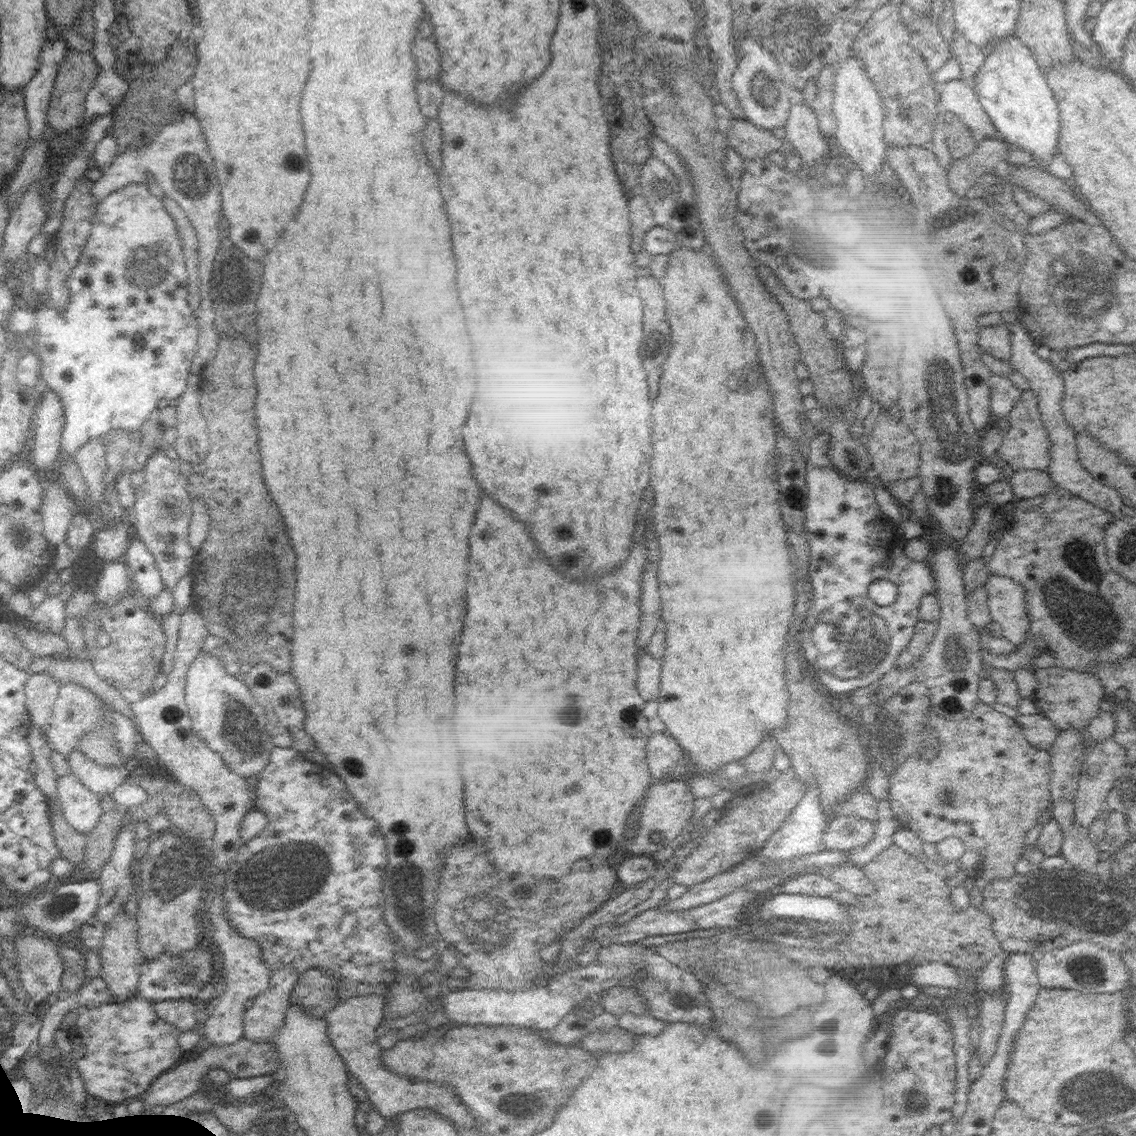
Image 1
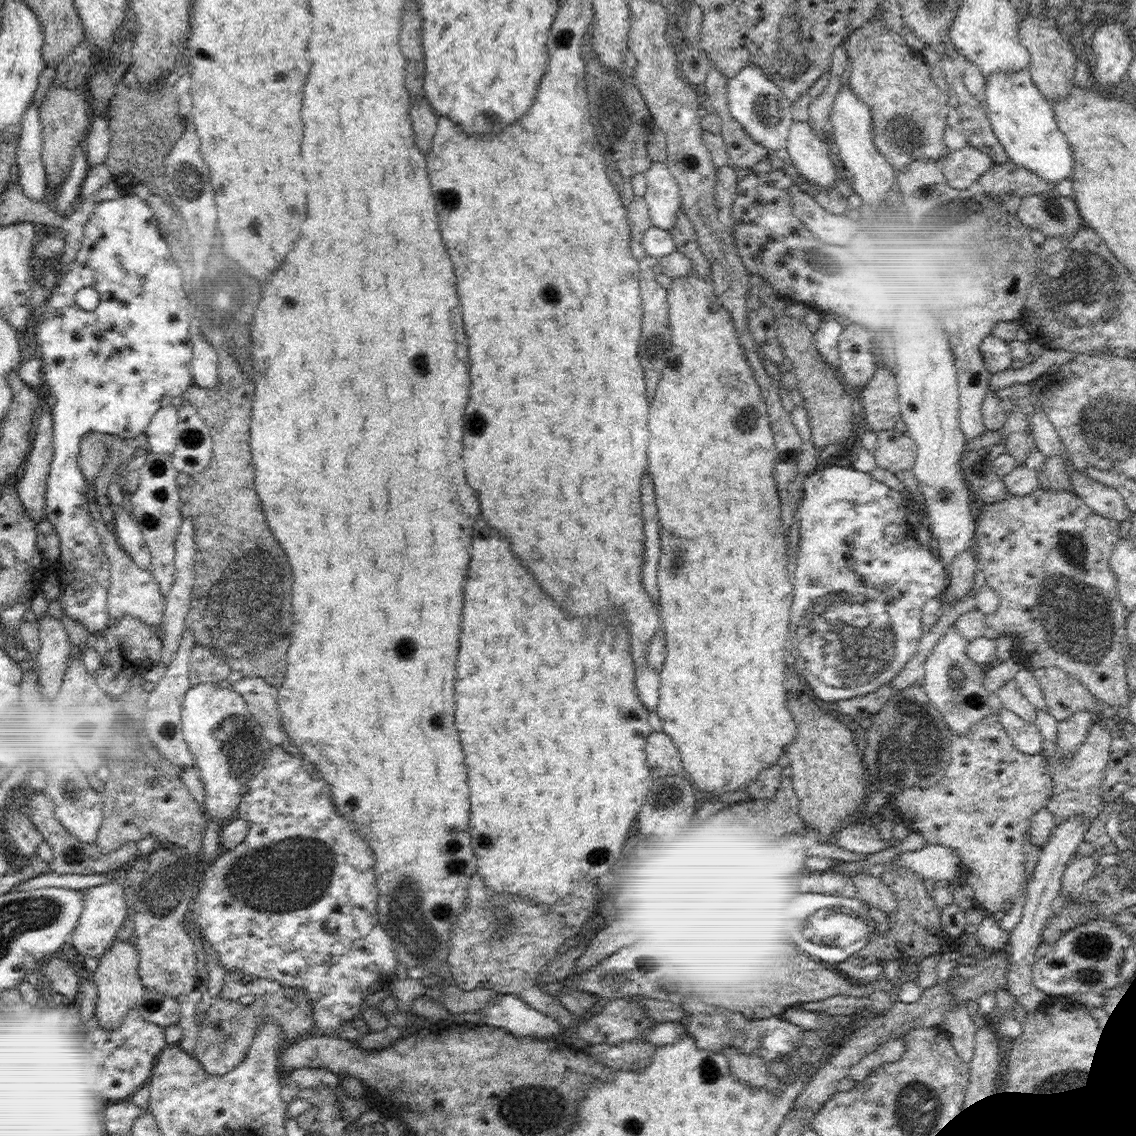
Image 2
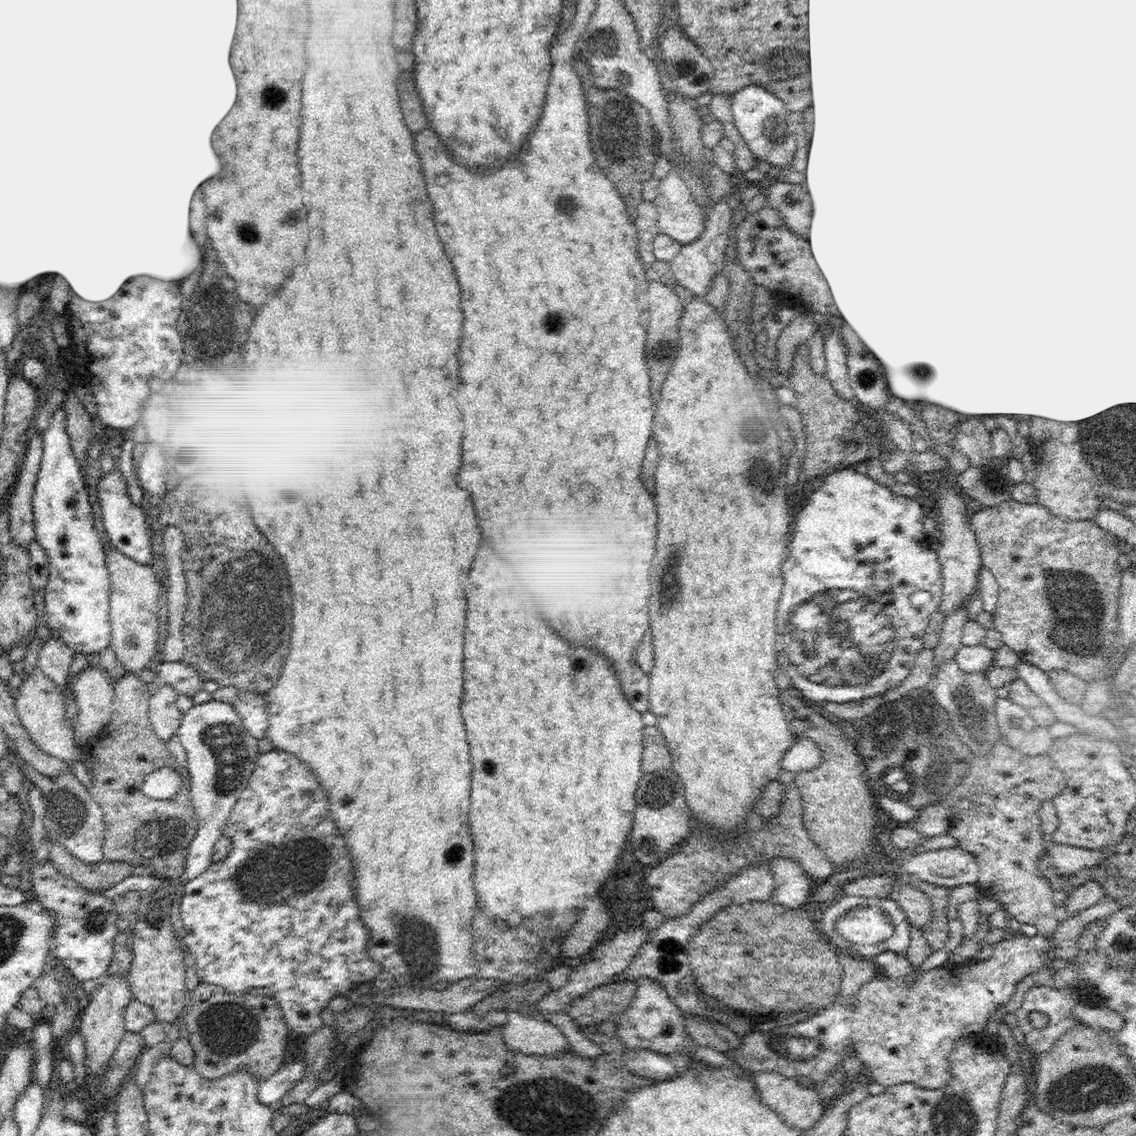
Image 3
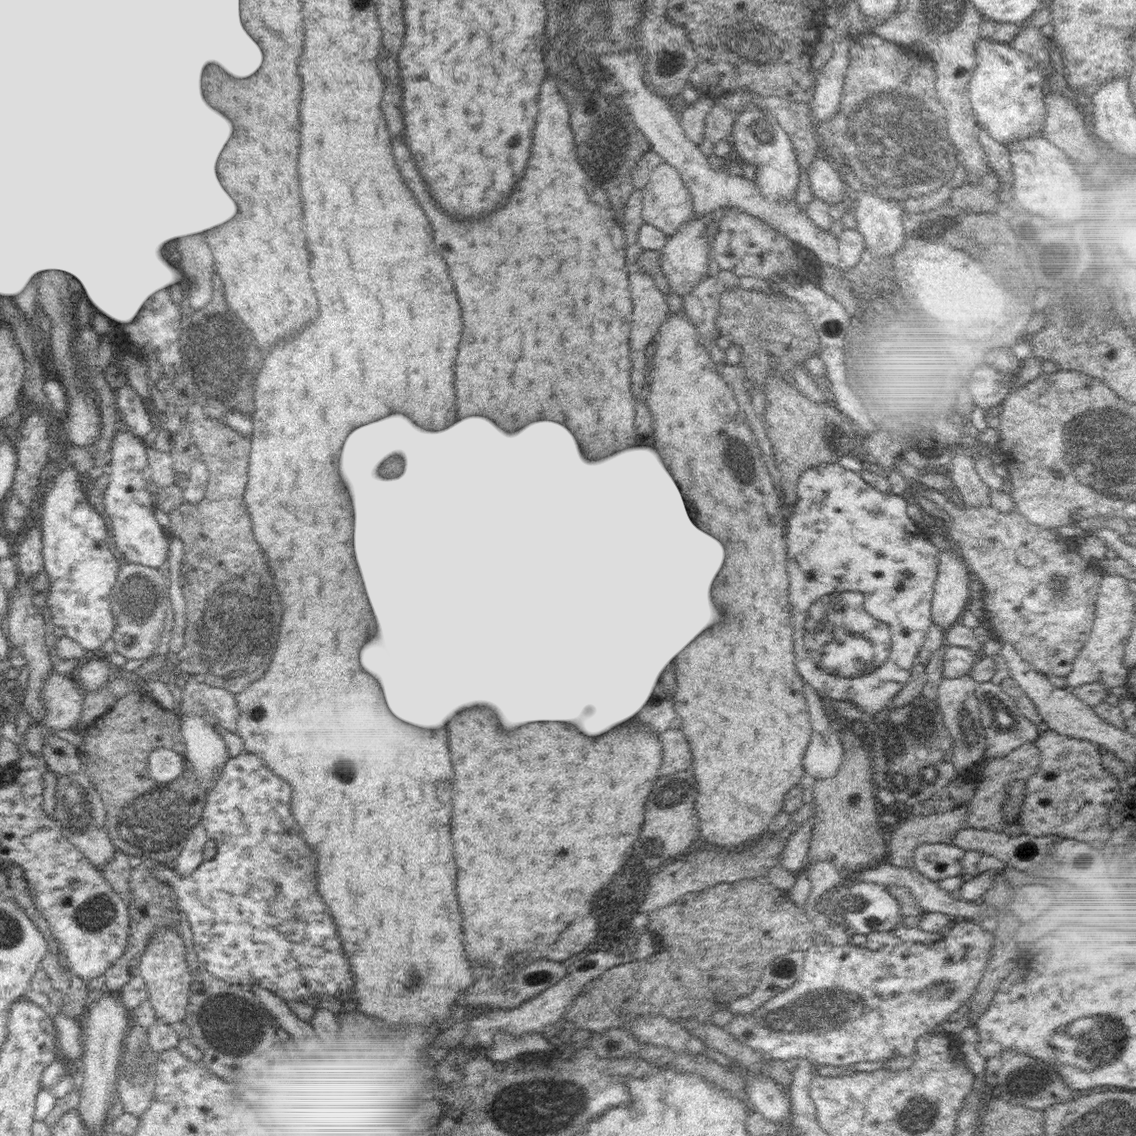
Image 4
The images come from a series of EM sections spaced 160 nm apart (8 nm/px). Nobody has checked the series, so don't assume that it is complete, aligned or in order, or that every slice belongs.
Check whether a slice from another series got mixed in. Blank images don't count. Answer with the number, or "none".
none

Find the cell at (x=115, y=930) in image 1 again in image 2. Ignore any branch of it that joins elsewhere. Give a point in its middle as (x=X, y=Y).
(x=120, y=987)

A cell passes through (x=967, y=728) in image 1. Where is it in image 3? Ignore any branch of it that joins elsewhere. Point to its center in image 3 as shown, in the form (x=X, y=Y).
(x=997, y=817)

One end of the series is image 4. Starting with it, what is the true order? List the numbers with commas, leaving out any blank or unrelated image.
4, 3, 2, 1

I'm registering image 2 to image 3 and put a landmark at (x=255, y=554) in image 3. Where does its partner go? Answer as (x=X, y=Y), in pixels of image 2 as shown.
(x=256, y=557)

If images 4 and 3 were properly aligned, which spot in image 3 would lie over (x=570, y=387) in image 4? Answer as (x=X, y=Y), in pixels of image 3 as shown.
(x=580, y=388)

